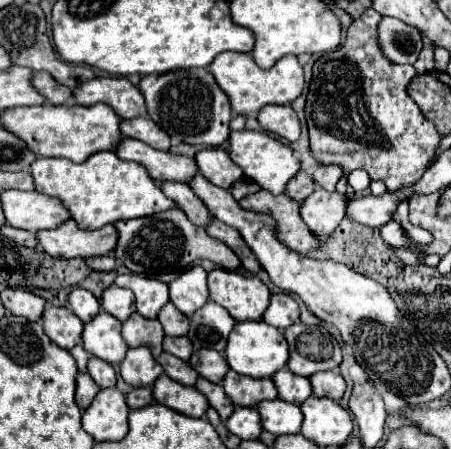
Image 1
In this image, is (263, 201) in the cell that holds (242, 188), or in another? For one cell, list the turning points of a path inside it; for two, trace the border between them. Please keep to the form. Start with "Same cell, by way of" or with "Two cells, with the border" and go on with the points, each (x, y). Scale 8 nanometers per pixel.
Two cells, with the border (239, 201), (242, 198), (245, 198), (246, 196), (256, 194), (256, 192), (259, 192), (261, 189)

